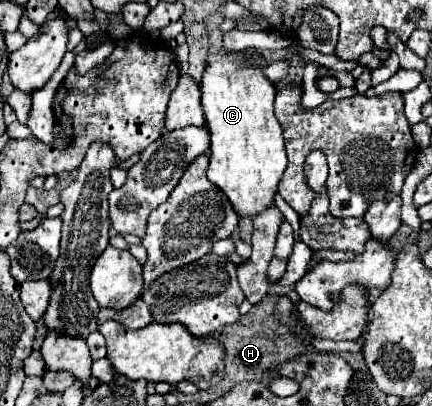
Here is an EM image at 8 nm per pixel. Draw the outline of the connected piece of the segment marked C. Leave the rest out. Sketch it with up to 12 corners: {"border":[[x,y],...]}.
{"border":[[215,50],[199,84],[207,178],[239,216],[287,166],[275,84],[255,52]]}

